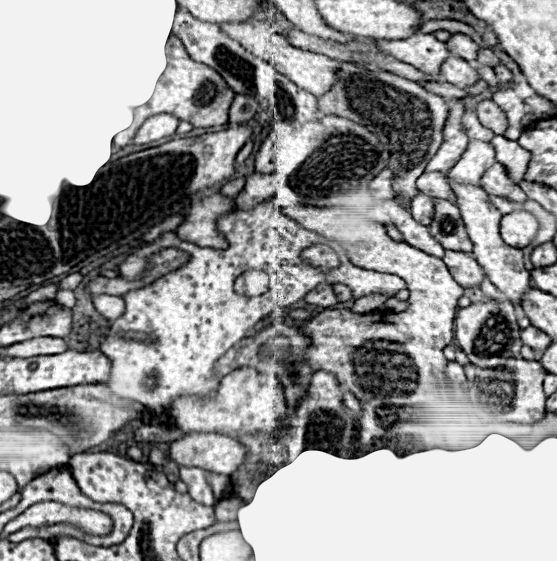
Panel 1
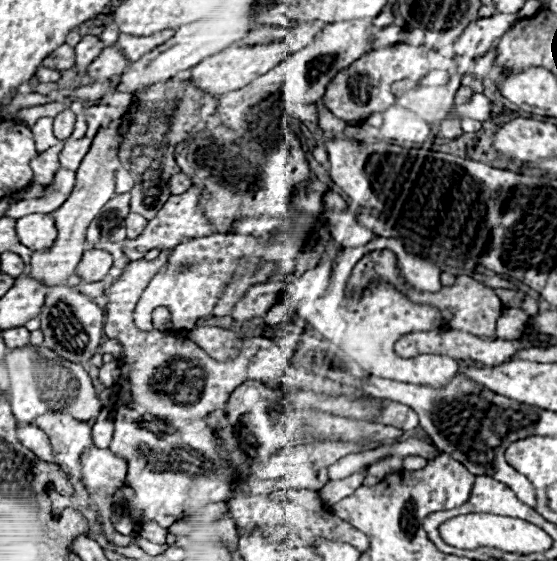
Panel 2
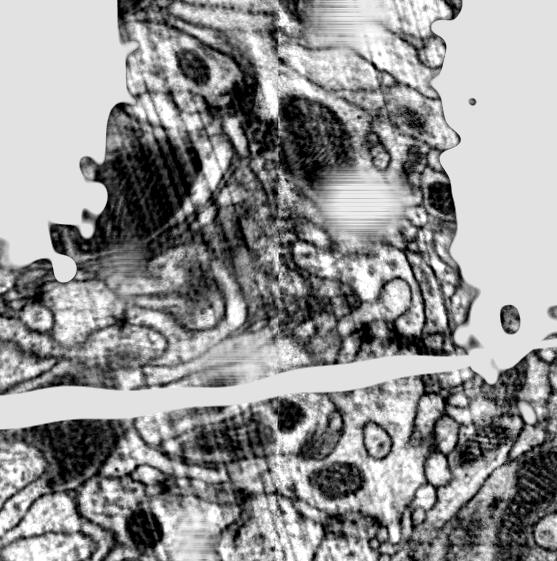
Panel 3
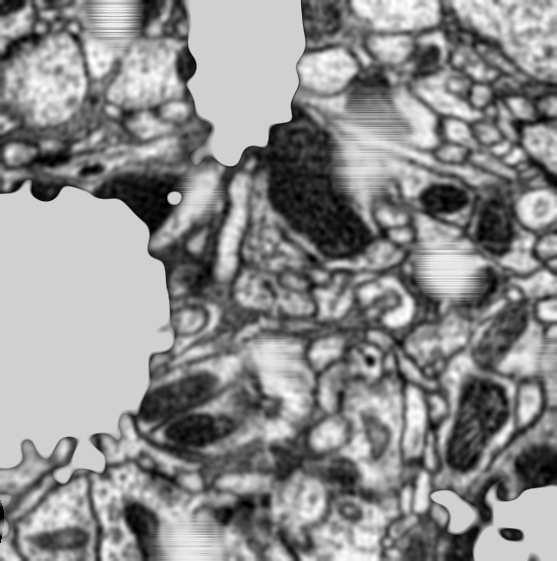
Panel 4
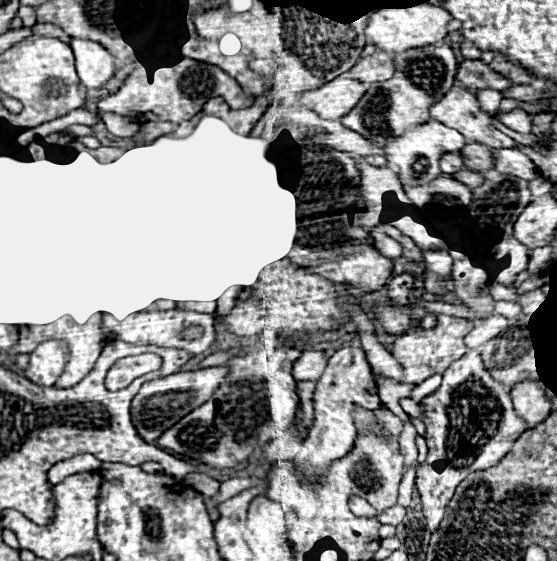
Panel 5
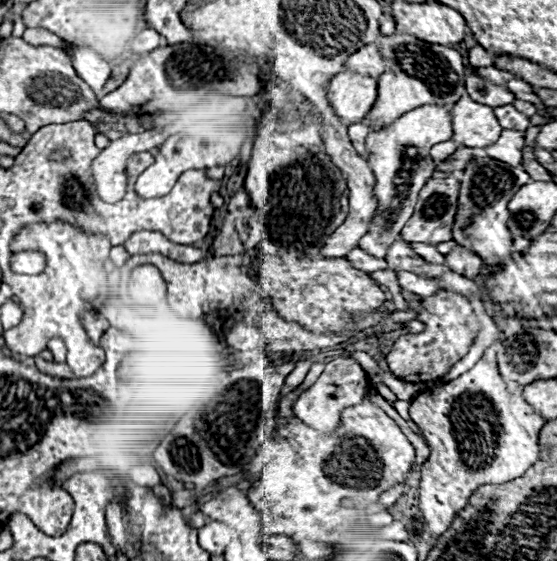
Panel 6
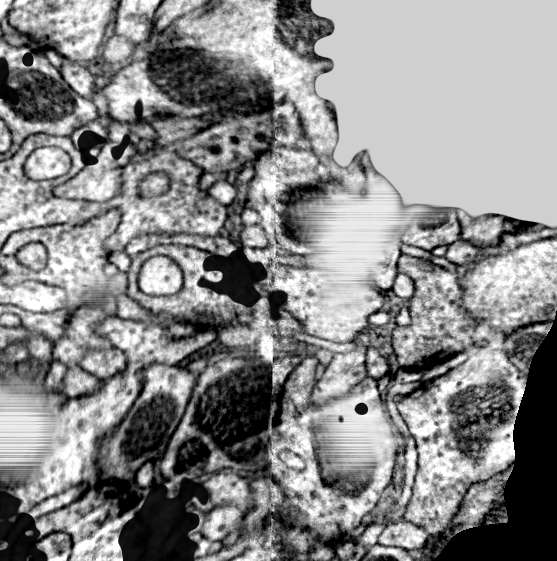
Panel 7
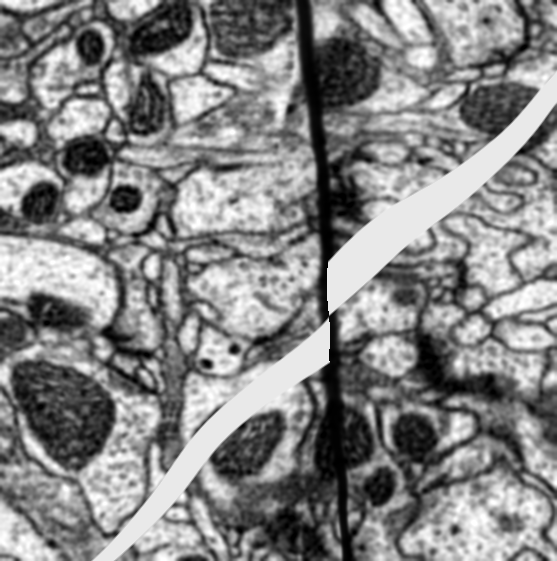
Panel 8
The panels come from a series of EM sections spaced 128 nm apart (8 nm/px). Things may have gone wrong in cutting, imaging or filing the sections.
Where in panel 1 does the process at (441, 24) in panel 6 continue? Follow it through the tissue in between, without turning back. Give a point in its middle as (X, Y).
(365, 16)

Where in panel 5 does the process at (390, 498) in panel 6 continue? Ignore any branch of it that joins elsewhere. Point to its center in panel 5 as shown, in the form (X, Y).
(404, 498)

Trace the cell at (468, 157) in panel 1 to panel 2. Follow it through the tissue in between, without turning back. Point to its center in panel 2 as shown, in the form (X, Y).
(69, 157)

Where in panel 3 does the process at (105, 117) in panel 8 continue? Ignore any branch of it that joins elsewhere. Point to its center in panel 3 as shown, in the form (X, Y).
(383, 48)

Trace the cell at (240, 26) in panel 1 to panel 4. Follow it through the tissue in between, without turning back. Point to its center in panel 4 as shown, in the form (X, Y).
(325, 72)

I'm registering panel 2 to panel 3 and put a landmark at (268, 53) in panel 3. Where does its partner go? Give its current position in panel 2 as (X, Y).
(294, 62)

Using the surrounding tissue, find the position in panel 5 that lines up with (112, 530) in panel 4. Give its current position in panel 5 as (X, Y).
(115, 523)

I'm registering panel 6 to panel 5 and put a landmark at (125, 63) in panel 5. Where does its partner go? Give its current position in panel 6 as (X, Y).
(121, 55)

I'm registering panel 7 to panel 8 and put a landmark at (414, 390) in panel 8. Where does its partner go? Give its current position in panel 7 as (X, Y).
(150, 380)

